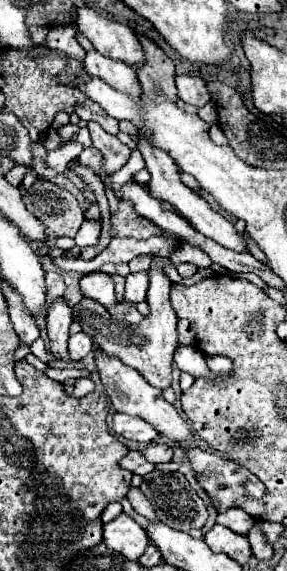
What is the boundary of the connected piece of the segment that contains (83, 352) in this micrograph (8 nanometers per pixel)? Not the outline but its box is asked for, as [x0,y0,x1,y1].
[69,332,93,360]

